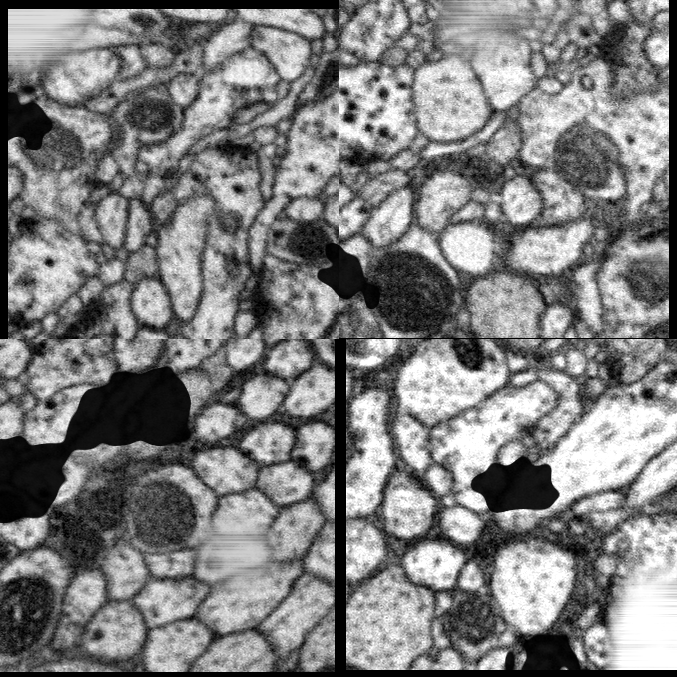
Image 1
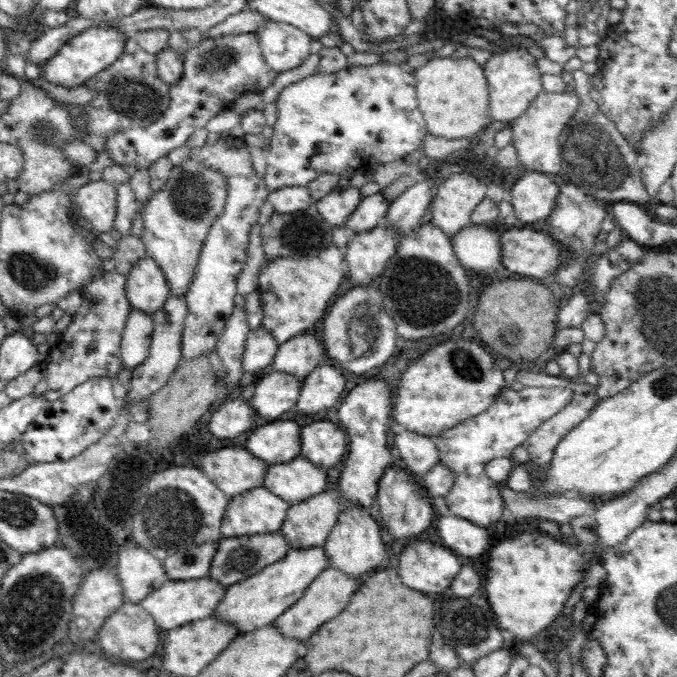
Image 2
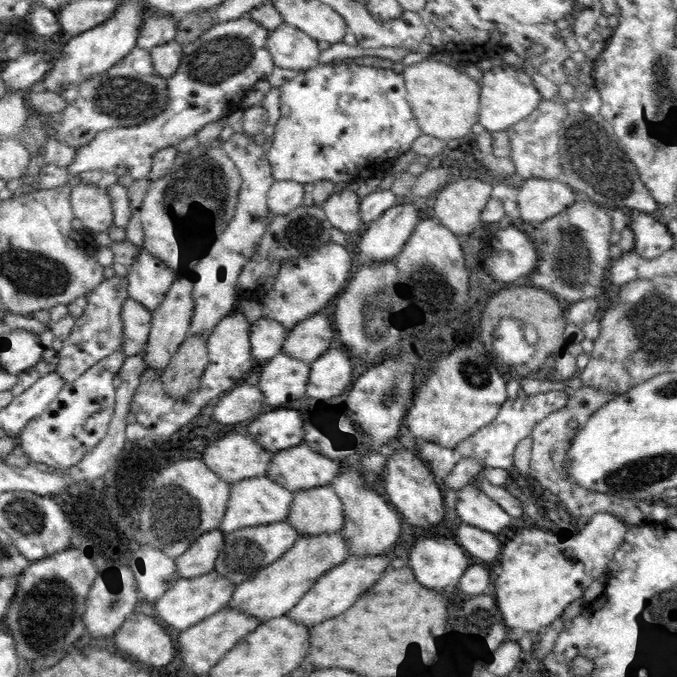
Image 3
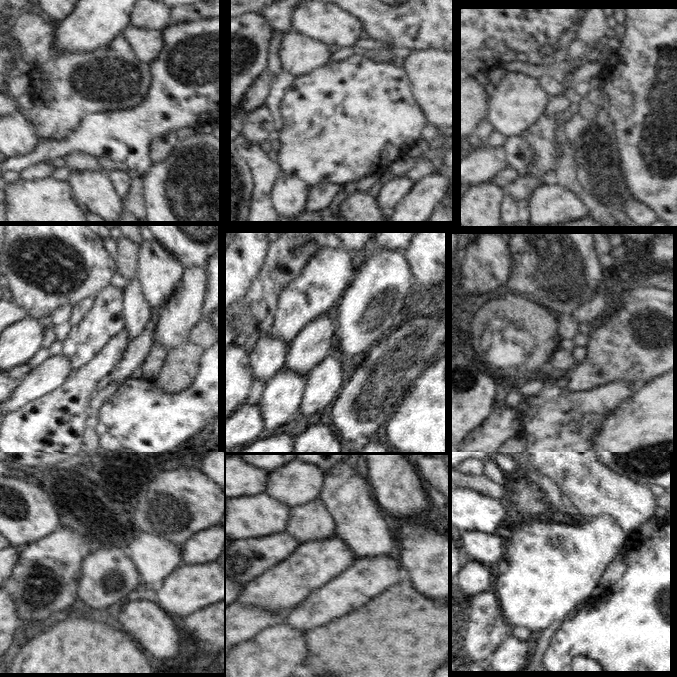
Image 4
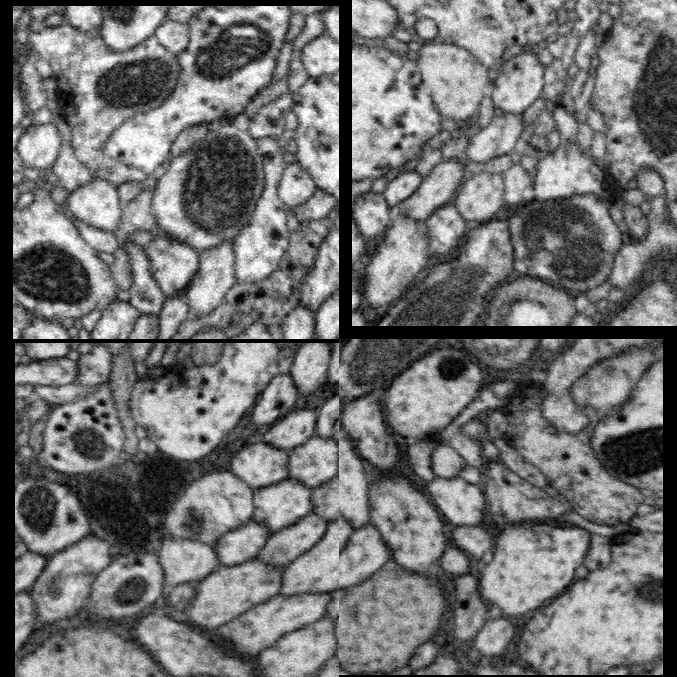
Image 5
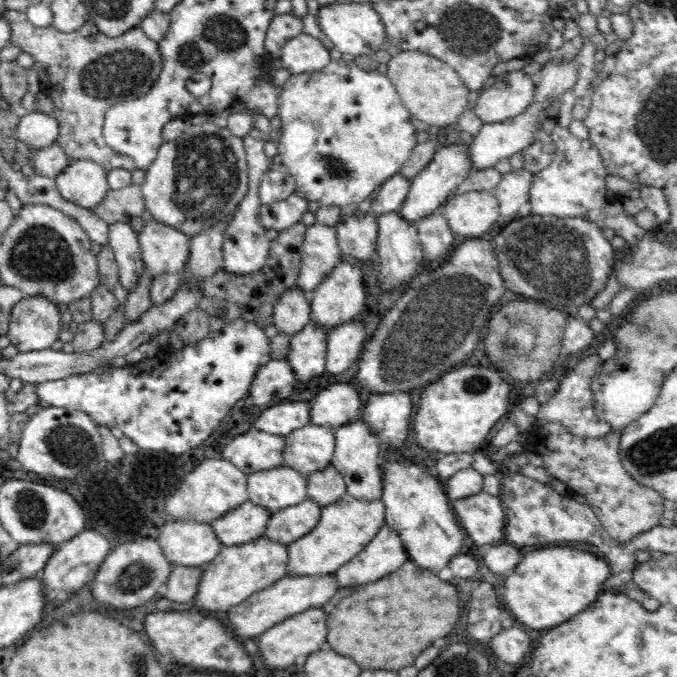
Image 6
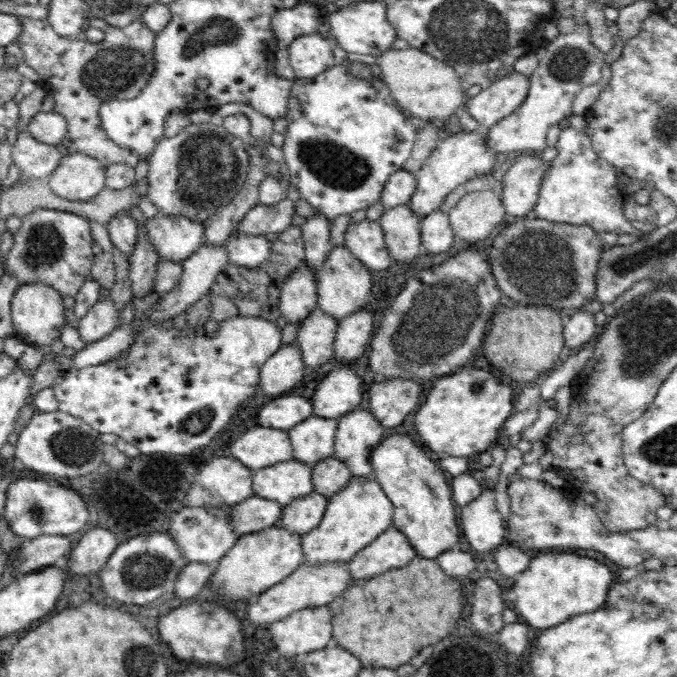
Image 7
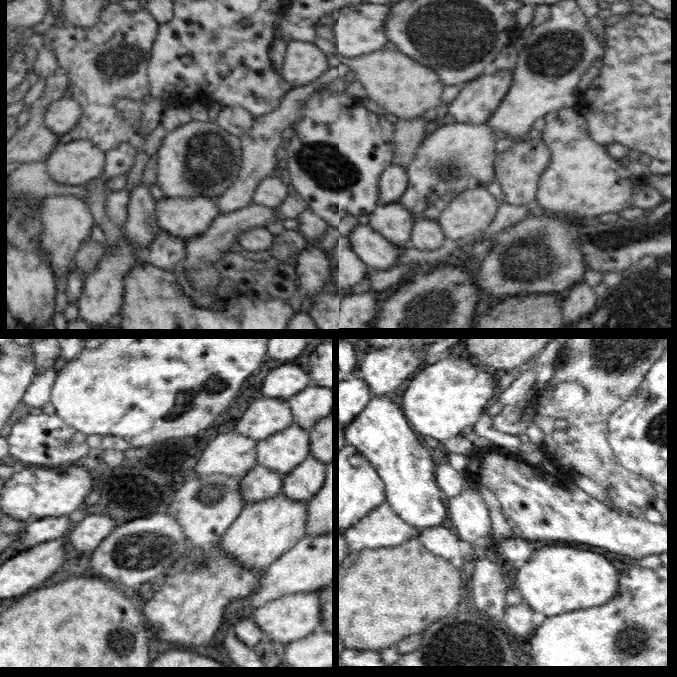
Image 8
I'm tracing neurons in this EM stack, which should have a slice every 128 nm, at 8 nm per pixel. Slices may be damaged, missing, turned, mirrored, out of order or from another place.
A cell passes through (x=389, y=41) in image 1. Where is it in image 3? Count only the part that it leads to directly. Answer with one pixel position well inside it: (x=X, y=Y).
(x=382, y=6)

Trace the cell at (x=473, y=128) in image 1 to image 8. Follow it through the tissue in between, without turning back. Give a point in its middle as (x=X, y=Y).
(x=400, y=86)

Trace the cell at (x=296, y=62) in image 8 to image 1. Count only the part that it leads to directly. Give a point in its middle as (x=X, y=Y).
(x=290, y=54)

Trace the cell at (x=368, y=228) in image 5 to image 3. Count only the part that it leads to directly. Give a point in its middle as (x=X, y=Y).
(x=343, y=208)

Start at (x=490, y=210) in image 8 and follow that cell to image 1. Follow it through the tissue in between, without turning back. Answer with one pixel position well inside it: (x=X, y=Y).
(x=443, y=194)

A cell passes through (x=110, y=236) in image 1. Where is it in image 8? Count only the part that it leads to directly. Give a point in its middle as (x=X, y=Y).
(x=78, y=162)

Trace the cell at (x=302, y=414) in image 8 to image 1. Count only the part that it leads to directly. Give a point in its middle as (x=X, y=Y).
(x=286, y=482)

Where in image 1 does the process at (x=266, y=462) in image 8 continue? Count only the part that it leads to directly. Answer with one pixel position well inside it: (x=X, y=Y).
(x=249, y=514)

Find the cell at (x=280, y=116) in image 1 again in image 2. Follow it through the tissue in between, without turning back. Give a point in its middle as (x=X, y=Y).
(x=308, y=68)

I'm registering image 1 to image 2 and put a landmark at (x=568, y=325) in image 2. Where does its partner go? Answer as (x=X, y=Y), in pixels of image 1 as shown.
(x=559, y=324)

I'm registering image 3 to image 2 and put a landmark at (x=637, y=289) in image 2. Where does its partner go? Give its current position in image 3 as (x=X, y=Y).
(x=638, y=295)

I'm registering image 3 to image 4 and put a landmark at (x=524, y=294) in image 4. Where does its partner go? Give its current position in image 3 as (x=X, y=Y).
(x=533, y=290)

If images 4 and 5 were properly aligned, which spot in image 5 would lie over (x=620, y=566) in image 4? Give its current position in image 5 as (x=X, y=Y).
(x=596, y=556)

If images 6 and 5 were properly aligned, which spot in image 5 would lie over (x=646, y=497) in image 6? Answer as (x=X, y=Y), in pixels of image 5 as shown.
(x=626, y=487)

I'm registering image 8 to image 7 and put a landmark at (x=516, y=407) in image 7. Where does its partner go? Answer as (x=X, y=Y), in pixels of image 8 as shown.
(x=495, y=392)

